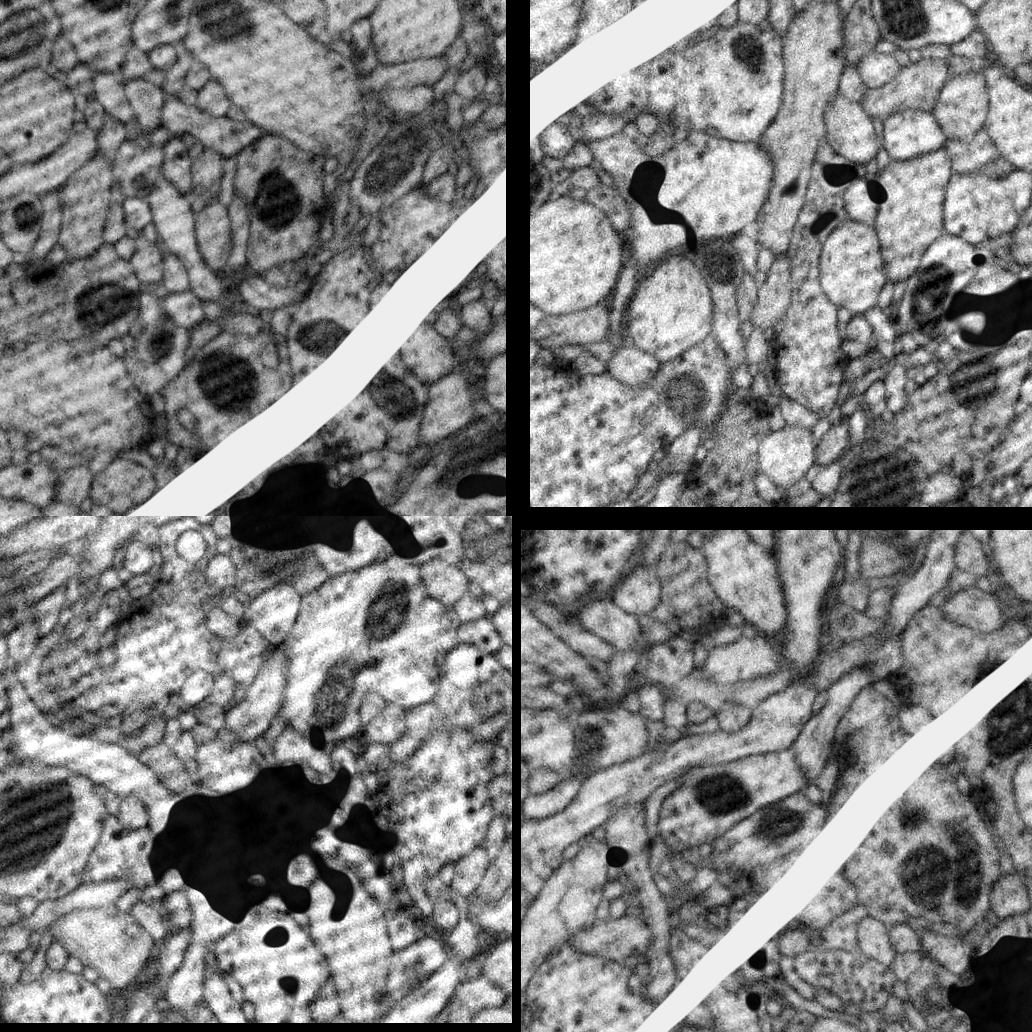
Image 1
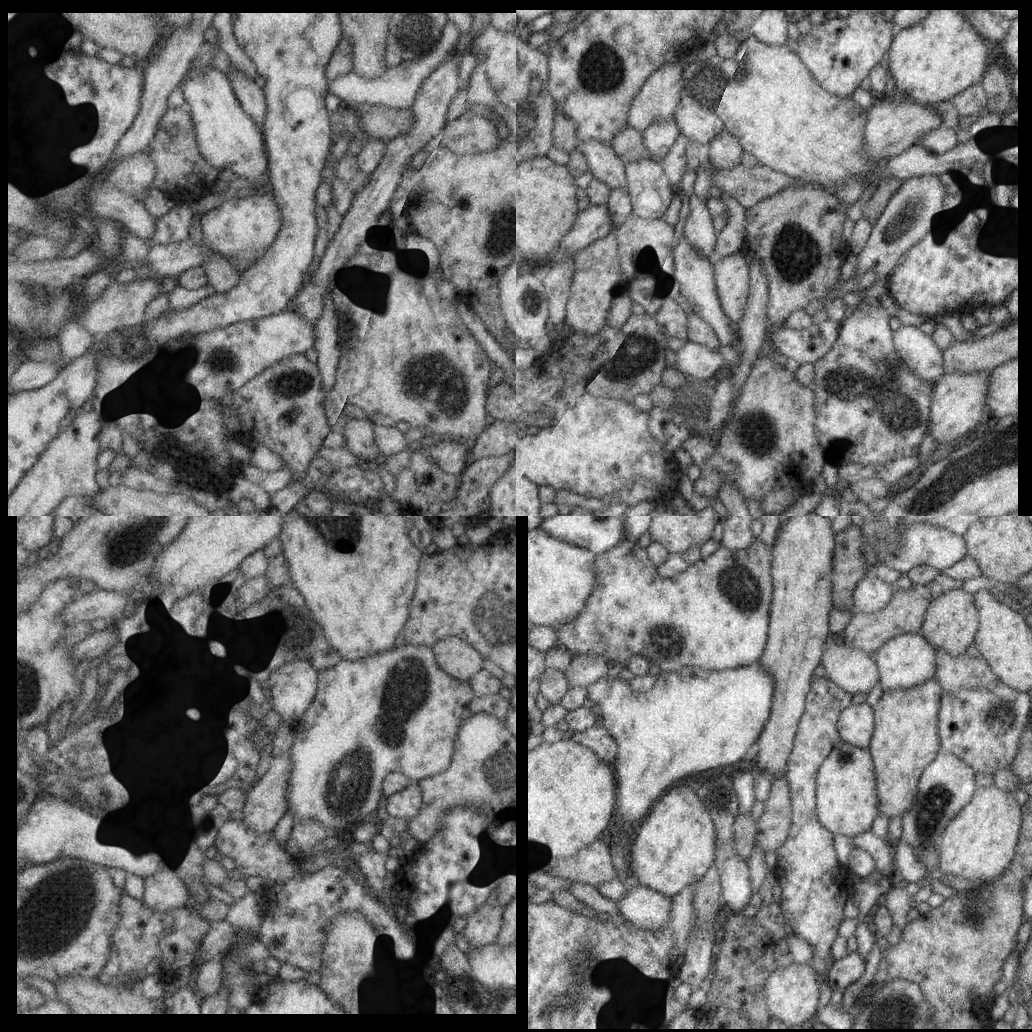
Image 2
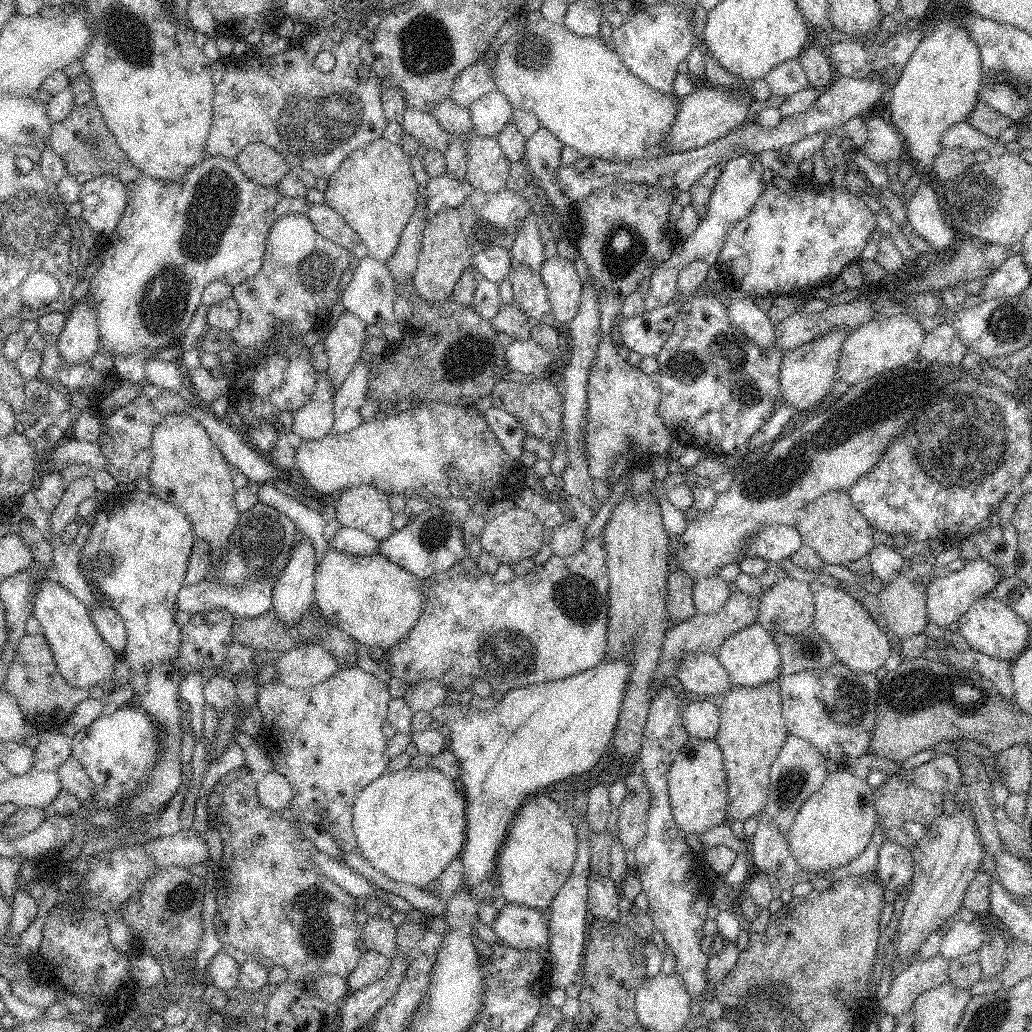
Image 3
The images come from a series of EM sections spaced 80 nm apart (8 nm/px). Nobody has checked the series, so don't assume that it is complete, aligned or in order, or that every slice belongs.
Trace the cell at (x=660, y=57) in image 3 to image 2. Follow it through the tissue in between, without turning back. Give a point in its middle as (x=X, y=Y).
(x=840, y=52)

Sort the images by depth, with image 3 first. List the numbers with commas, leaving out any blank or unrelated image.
3, 2, 1

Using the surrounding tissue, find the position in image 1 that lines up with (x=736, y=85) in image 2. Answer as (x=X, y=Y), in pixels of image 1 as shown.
(x=220, y=36)

